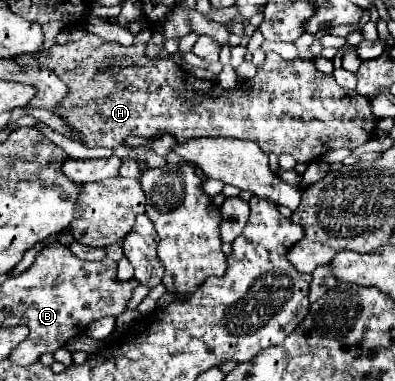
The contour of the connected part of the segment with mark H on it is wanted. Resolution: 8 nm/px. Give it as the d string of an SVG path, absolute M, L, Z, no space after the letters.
M86 35L78 41L66 41L64 45L52 45L50 49L44 49L42 53L36 53L36 55L28 55L26 57L26 65L30 67L46 67L50 71L54 71L66 85L68 85L68 95L62 99L62 105L58 109L58 115L66 121L66 125L70 129L76 129L78 133L82 133L82 143L84 147L118 147L122 145L122 141L128 137L128 135L138 135L138 137L154 137L156 133L172 133L172 137L178 141L178 143L186 143L190 139L198 139L198 137L236 137L236 139L250 139L250 141L256 141L260 145L260 149L264 153L290 153L298 163L312 163L316 159L320 159L326 151L332 151L332 149L356 149L360 145L364 145L366 141L374 139L374 127L376 127L376 121L378 117L372 113L372 107L370 107L370 97L362 97L360 93L356 93L354 89L344 89L340 87L332 75L326 75L326 73L320 73L316 67L314 67L314 61L312 59L294 59L294 61L286 61L282 59L280 55L276 53L266 53L266 59L264 63L258 67L258 73L244 81L244 87L234 87L234 89L222 89L216 81L204 81L204 79L198 79L194 77L192 73L186 73L182 71L174 61L158 61L158 59L150 59L144 55L144 49L146 45L140 45L134 41L134 45L130 47L124 47L120 43L106 43L103 39L96 35Z

